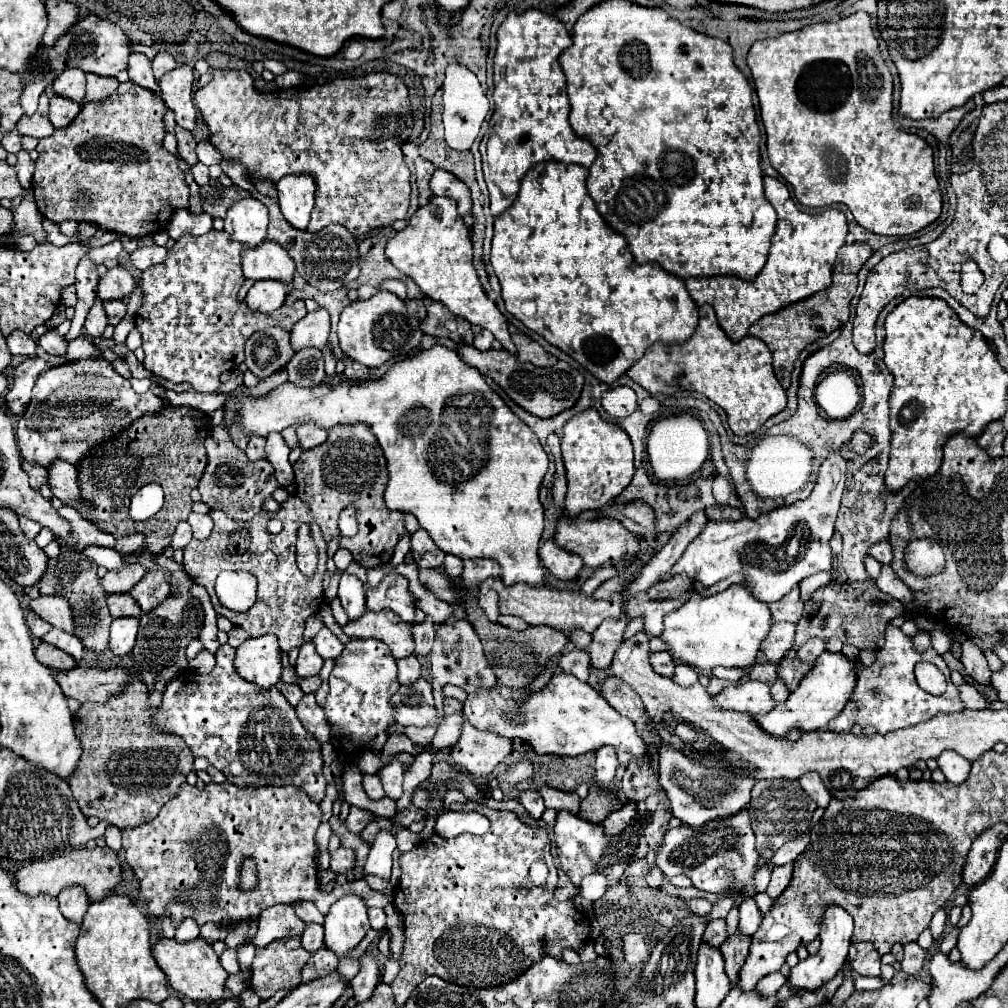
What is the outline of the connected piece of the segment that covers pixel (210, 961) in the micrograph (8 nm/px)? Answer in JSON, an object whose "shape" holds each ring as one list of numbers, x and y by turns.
{"shape":[[158,938,152,946,154,960,160,964,162,972,166,974,170,986,190,1000,220,1000,224,996,224,982,228,972,222,968,220,958,214,954,212,946,202,938,194,938,190,942,178,942,176,938]]}

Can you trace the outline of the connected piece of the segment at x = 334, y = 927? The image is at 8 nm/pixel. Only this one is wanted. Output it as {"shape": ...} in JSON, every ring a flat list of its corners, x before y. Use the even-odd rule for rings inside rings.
{"shape":[[358,896,340,898,326,914,324,928,324,946,338,958,348,956,370,930,364,900]]}

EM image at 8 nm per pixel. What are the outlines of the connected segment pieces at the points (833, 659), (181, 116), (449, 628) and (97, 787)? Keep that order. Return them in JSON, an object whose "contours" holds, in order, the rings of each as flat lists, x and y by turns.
{"contours":[[[824,652,814,662,814,668,802,678,800,686,788,696,786,704,776,706,766,716,754,716,754,720,774,736,786,736,792,728,802,732,824,730,832,718,836,718,846,702,854,696,854,684,858,682,858,664,856,660,844,656,842,652]],[[182,64,170,70,166,76,162,76,158,84,160,96,164,98,166,106,176,114,176,124,180,124,186,130,192,130,196,120,196,104,192,98,194,70,188,64]],[[450,618,448,622,438,626,430,660,434,706,438,710,439,718,444,716,443,699,440,699,444,696,442,693,444,684,462,687,467,694,478,694,480,690,494,688,494,684,496,684,494,670,492,670,490,662,486,660,486,656,482,652,480,638,474,632,474,628,470,626,470,622,464,620,464,618,460,618,460,620,458,618]],[[134,680,108,702,84,702,74,714,82,756,78,768,70,774,70,788,84,816,98,816,120,830,150,822,178,794,178,788,186,782,186,774,194,768,194,756,180,736,152,734,148,726,144,730,142,702,146,698,146,686]]]}

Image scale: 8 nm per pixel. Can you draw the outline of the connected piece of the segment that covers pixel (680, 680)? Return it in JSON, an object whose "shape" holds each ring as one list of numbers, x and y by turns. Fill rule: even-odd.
{"shape":[[678,664,672,680,674,680,676,684,680,684,680,686,692,686,692,684,698,680,698,674,694,672,694,668,690,668,690,666,686,666,686,664]]}

